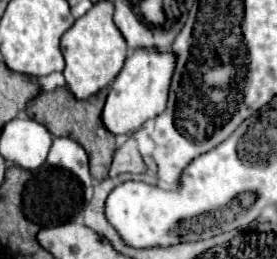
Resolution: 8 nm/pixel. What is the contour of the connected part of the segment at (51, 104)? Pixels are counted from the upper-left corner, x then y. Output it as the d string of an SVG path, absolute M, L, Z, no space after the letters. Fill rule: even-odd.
M67 87L49 91L49 93L41 93L39 97L31 99L27 103L27 113L31 119L43 123L53 137L73 137L77 143L83 145L83 149L89 155L89 167L91 167L91 175L97 181L103 181L109 175L109 167L113 161L113 153L117 149L115 137L113 133L109 133L101 121L101 109L105 105L105 97L107 97L107 89L99 91L97 95L89 97L89 99L75 99L71 95L71 91Z

